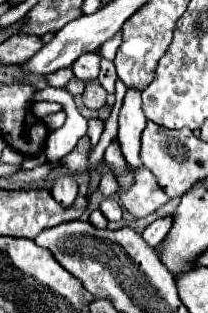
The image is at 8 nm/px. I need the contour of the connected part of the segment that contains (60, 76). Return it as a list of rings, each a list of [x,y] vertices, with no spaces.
[[[71,68],[60,69],[46,75],[46,83],[51,87],[64,87],[71,79],[75,78]]]

